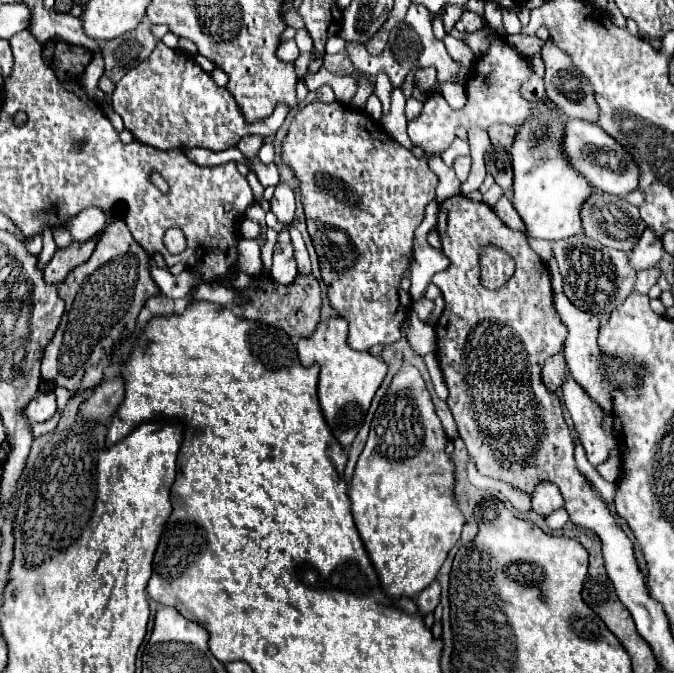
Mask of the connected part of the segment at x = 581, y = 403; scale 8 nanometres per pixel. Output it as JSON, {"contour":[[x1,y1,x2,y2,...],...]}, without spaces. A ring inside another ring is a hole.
{"contour":[[568,377,562,385,562,393,588,461,592,465,600,465,604,461,602,457,610,457,610,451,618,447,614,433,604,431,602,427,602,409,594,401,590,401,590,397,586,397,584,389,572,377]]}

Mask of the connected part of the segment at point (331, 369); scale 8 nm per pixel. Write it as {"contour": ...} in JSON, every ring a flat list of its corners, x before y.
{"contour":[[334,315,326,321,320,321,312,337,304,337,298,341,300,361,304,365,312,365,312,363,320,365,320,379,318,379,320,405,334,437,340,441,342,447,350,447,350,443,354,441,368,413,368,407,374,399,374,393,380,387,388,369,388,365,380,357,368,351,364,353,352,351,346,339,348,339,348,321,344,321,344,317,340,315]]}

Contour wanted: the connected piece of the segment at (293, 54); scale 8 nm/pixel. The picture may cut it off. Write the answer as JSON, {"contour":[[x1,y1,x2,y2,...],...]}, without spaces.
{"contour":[[288,39,288,41,284,41,284,43,278,47,278,57,280,57,282,61,292,63,294,59,298,59,298,55,300,55,300,49,298,49,298,45,296,45,296,39]]}

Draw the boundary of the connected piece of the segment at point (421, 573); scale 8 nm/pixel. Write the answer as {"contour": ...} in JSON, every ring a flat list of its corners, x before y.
{"contour":[[408,363,402,365,376,409,366,447,358,457,348,493,352,503,350,511,358,533,390,597,414,597,426,589,436,579,436,573,440,571,450,549,460,539,462,525,466,523,454,497,456,473,452,459,444,451,446,443,448,435,440,425,420,371]]}

